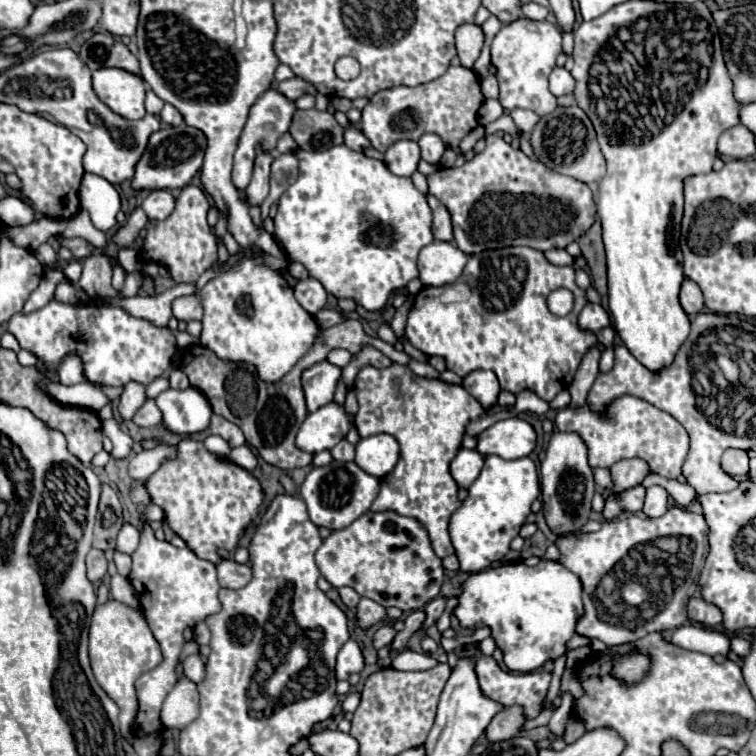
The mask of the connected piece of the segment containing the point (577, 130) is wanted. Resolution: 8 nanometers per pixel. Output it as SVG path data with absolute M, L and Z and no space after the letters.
M577 105L557 107L549 115L541 117L531 133L531 145L537 159L557 173L569 175L583 183L595 183L605 175L605 157L599 149L595 129L585 111Z

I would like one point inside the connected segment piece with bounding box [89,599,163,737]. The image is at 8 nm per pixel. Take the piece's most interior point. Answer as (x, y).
(121, 646)

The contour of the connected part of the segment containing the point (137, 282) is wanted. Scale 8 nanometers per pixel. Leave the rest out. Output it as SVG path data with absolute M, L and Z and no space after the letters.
M133 271L133 273L129 273L127 275L127 279L125 279L125 287L123 287L123 297L133 297L133 295L137 295L137 291L141 289L141 283L143 283L143 275L141 275L141 271Z

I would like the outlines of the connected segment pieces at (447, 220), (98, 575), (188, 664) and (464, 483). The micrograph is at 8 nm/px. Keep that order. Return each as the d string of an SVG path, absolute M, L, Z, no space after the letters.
M427 193L427 203L433 211L433 235L439 241L453 241L453 229L451 229L451 217L443 203L439 203L437 197Z
M91 549L87 555L87 579L91 583L97 583L103 579L105 573L107 573L107 559L105 559L103 551Z
M189 655L185 661L183 661L183 673L187 679L191 679L193 683L199 683L203 681L205 677L205 663L201 661L199 655Z
M461 449L457 457L451 461L451 477L459 485L459 489L467 489L479 475L483 467L483 457L477 451Z

